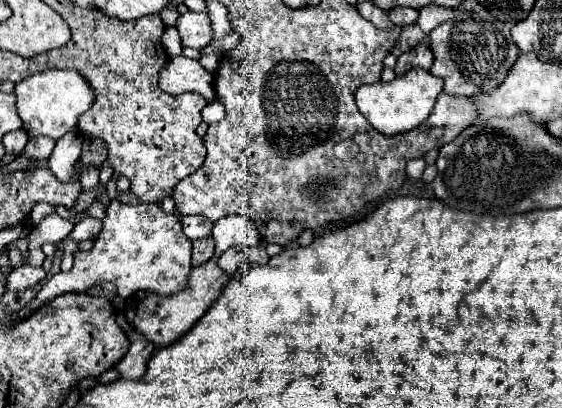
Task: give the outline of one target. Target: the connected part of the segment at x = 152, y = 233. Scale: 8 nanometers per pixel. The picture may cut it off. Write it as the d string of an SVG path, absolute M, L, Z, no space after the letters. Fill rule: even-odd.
M113 199L105 211L103 229L93 239L91 251L77 251L73 255L73 269L69 273L53 275L45 287L33 299L33 309L51 301L57 295L69 291L87 291L95 283L111 281L117 287L119 297L127 299L135 291L155 291L161 295L173 295L187 287L191 273L191 241L181 231L177 213L165 213L159 205L137 203L125 205Z

